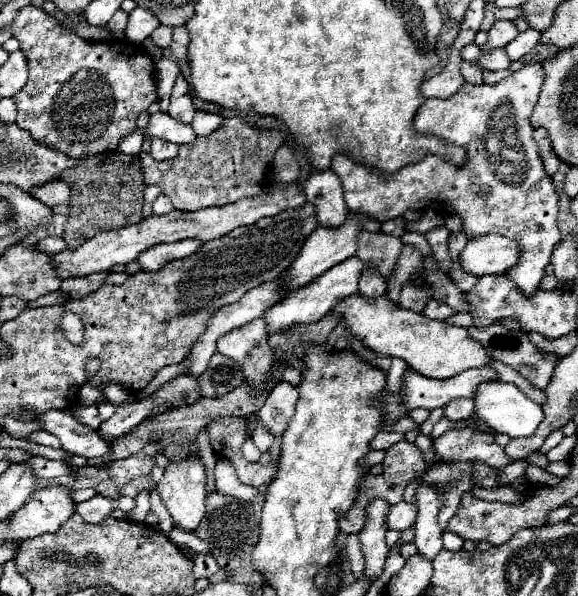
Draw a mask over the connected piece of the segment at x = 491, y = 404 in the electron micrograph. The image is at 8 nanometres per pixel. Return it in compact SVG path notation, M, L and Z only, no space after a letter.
M488 381L478 387L474 403L476 403L476 415L482 421L486 421L496 433L506 433L508 437L530 437L544 419L542 407L532 399L528 399L514 383Z

